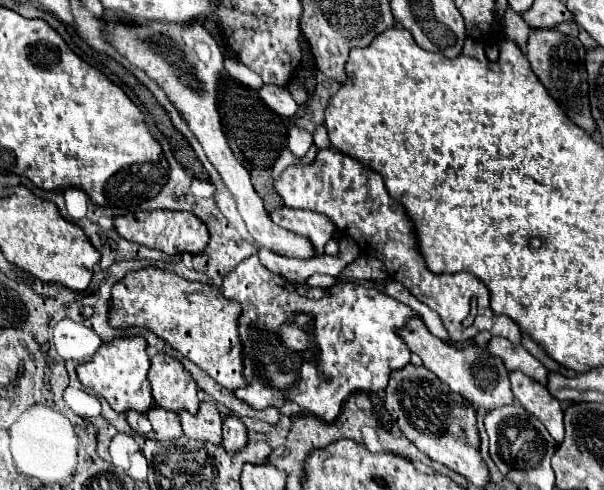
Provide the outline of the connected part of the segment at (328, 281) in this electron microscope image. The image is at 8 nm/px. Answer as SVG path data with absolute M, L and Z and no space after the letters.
M314 274L308 278L308 286L318 286L318 288L330 288L330 286L336 286L340 284L338 280L342 280L340 276L326 276L326 274Z

